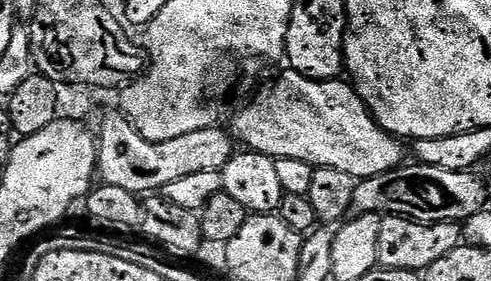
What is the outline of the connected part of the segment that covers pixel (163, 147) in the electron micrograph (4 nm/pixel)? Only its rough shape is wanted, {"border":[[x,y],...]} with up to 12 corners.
{"border":[[107,110],[97,172],[156,195],[174,179],[221,172],[234,137],[221,127],[146,139]]}

